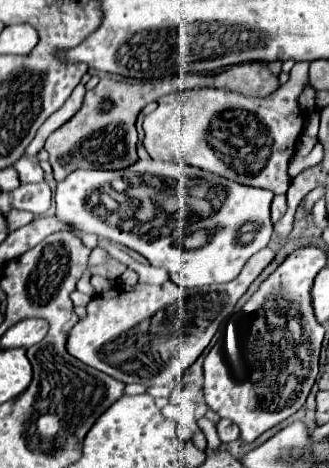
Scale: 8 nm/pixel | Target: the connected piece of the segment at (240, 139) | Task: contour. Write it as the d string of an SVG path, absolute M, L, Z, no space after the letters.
M300 61L290 71L290 81L280 85L278 91L270 93L268 97L246 97L238 91L226 89L190 89L180 91L176 95L169 94L159 100L158 107L146 115L142 129L144 129L144 147L152 159L182 163L190 167L198 167L220 175L224 179L236 181L240 185L270 189L274 195L286 193L288 181L288 163L296 151L296 139L304 129L304 115L298 107L298 95L308 83L308 61Z

